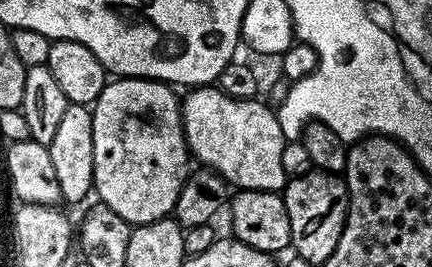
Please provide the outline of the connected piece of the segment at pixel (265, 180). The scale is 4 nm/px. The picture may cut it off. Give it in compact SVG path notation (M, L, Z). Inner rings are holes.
M213 85L193 87L181 101L181 122L185 132L185 144L189 146L189 152L197 157L202 166L214 169L224 181L238 190L264 189L266 191L284 190L287 184L285 177L285 165L281 160L285 157L285 145L287 139L281 130L281 124L276 112L261 102L261 99L248 101L247 99L235 99L227 95L223 90Z

